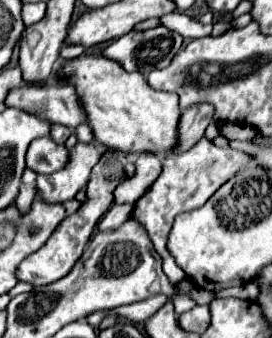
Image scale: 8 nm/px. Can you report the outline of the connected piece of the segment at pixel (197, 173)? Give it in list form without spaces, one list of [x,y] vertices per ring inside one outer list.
[[[202,137],[190,151],[170,159],[170,167],[164,167],[160,177],[152,183],[152,187],[136,201],[134,205],[136,209],[132,211],[132,217],[138,223],[142,223],[142,227],[146,229],[156,253],[162,257],[162,267],[170,283],[176,285],[186,277],[186,273],[180,269],[180,265],[174,261],[174,257],[166,249],[166,239],[168,239],[174,217],[178,213],[202,207],[226,183],[226,179],[232,179],[236,171],[248,165],[250,161],[252,161],[250,155],[242,151],[234,151],[230,147],[216,147],[212,141]]]

